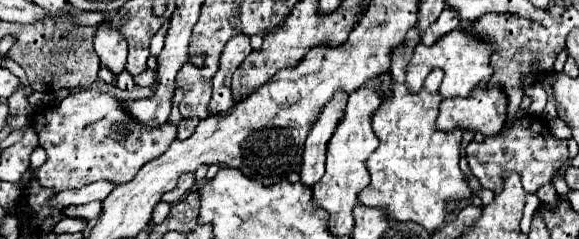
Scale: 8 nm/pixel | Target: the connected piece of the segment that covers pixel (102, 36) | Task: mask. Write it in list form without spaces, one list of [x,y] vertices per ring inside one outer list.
[[[109,22],[99,24],[95,34],[95,52],[101,62],[113,72],[119,74],[125,70],[127,62],[127,42],[119,28],[113,28]]]

